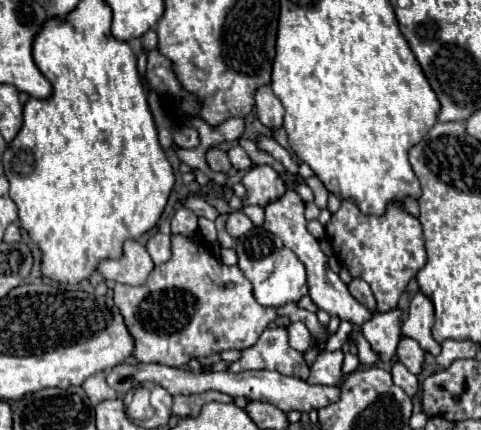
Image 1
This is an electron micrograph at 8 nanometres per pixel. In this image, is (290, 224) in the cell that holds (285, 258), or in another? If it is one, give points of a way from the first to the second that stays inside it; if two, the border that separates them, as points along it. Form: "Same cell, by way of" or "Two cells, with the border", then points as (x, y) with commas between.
Two cells, with the border (263, 226), (264, 229), (280, 237), (282, 243), (288, 249), (291, 249), (296, 254), (296, 257), (305, 265), (309, 295)

